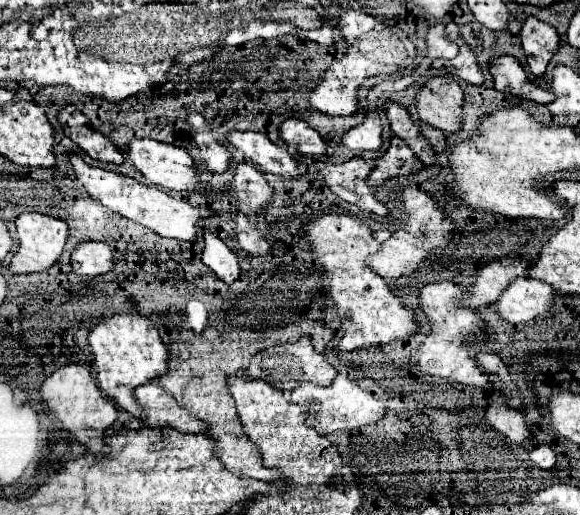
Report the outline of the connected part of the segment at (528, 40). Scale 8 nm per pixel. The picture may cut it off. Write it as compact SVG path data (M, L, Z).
M528 17L520 37L522 37L522 47L528 57L528 67L532 75L544 77L550 59L560 47L560 37L556 29L552 25L538 21L536 17Z

